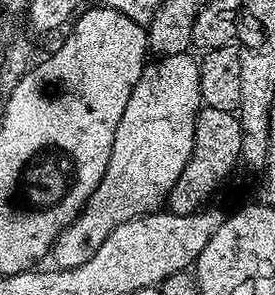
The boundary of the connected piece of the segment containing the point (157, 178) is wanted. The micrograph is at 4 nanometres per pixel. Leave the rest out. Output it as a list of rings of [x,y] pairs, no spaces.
[[[188,52],[182,54],[165,54],[157,57],[155,59],[157,62],[152,60],[145,65],[142,76],[138,80],[138,84],[134,84],[134,88],[130,92],[130,100],[126,103],[126,108],[122,112],[122,120],[116,126],[116,131],[114,132],[114,148],[110,152],[110,164],[106,168],[106,172],[98,188],[92,193],[91,197],[88,198],[88,203],[84,206],[84,209],[81,210],[80,215],[56,238],[54,258],[56,254],[55,265],[59,267],[59,269],[69,270],[78,264],[85,263],[90,256],[94,256],[94,252],[98,252],[98,248],[102,246],[102,240],[106,240],[106,236],[110,236],[110,232],[113,228],[120,226],[124,222],[129,222],[131,218],[138,218],[142,214],[151,214],[159,211],[161,207],[165,205],[169,192],[174,188],[174,184],[178,178],[182,176],[182,170],[186,168],[186,164],[192,155],[194,134],[196,132],[196,115],[199,114],[202,109],[202,103],[200,101],[200,64],[195,57],[192,59],[190,55],[191,53]]]

